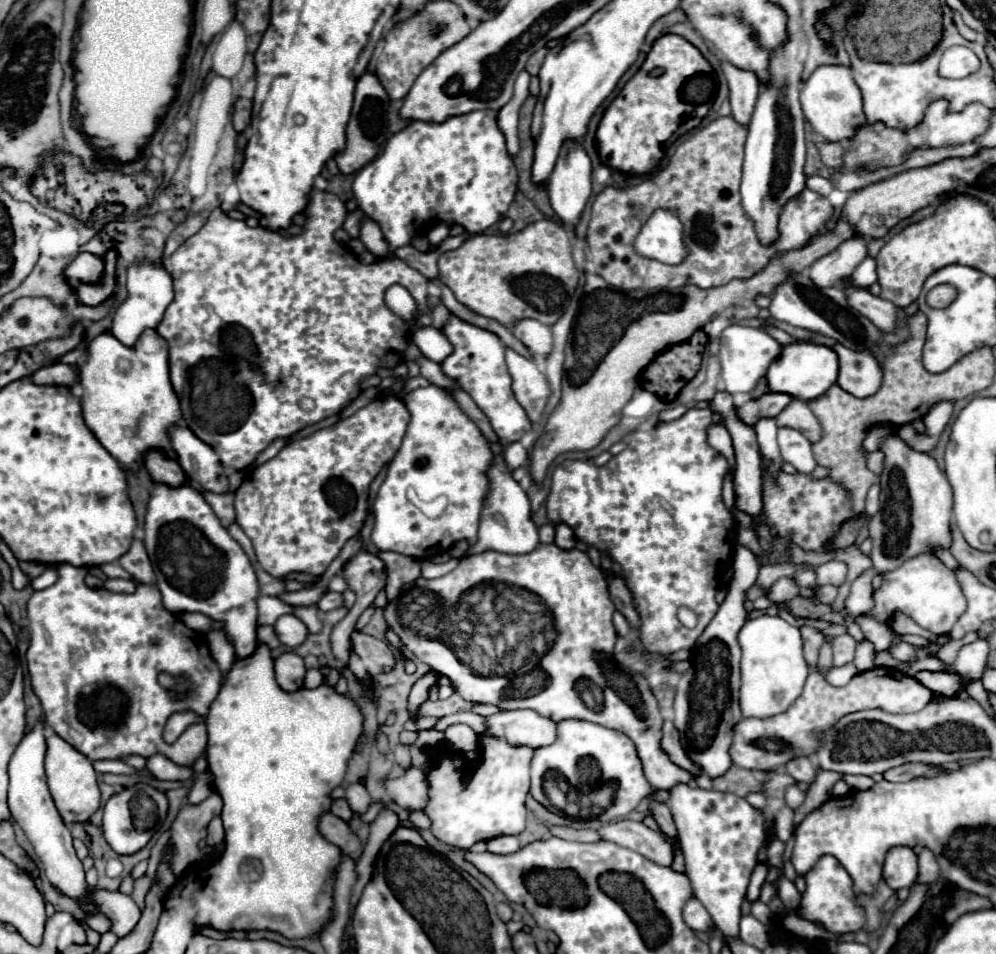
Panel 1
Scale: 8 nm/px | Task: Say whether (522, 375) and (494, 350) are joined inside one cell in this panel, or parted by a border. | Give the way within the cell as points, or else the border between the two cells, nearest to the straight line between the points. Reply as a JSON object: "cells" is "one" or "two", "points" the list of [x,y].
{"cells":"two","points":[[506,348],[505,361],[512,377],[513,393],[517,401],[527,412],[534,426]]}

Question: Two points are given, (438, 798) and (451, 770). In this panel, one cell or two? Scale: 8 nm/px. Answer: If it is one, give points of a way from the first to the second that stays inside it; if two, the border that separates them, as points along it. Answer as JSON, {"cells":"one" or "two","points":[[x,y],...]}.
{"cells":"one","points":[[446,783]]}

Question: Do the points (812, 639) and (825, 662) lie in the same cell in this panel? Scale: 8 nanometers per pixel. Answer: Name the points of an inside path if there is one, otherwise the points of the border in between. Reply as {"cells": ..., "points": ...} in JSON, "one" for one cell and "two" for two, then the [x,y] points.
{"cells":"two","points":[[817,669],[819,649],[823,646],[823,643],[826,641]]}

